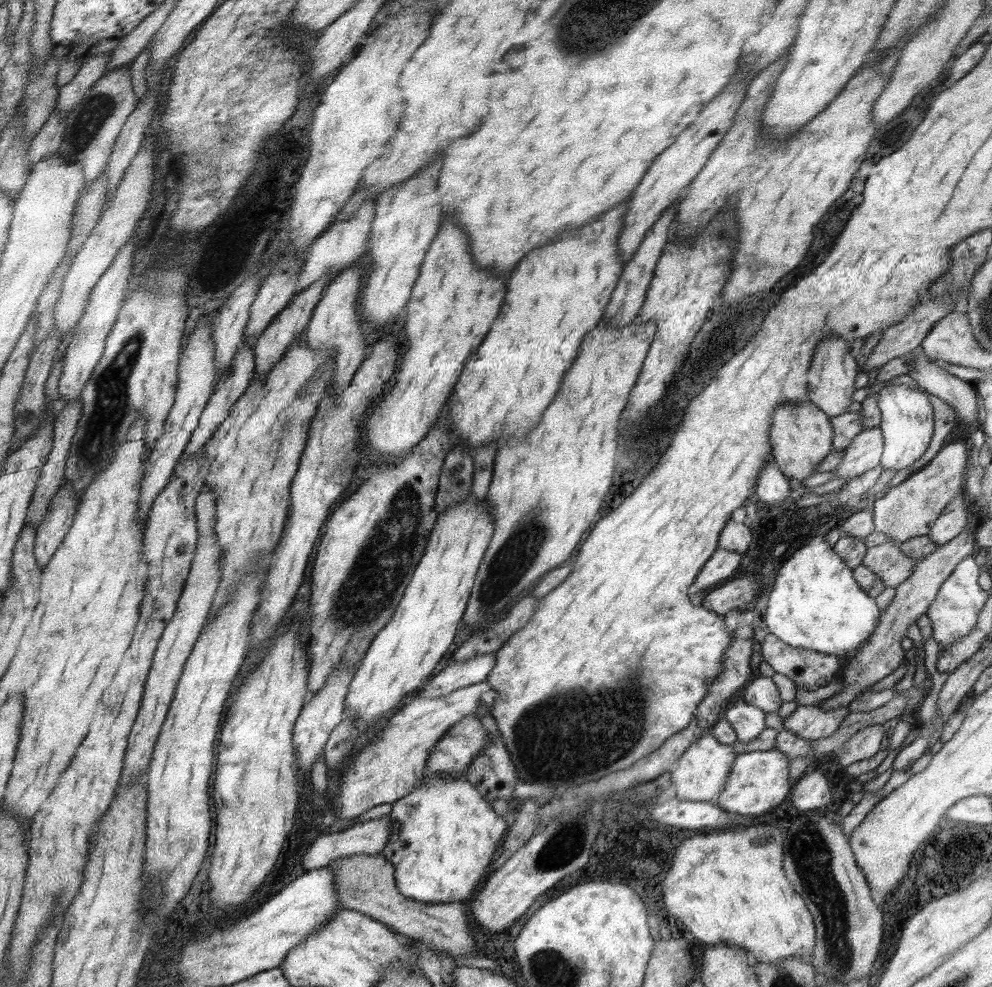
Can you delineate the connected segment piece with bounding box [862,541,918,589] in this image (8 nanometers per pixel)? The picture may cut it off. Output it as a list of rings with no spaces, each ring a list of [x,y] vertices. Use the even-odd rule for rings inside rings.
[[[884,541],[882,544],[867,548],[863,566],[874,572],[888,588],[896,588],[904,583],[918,562],[901,551],[899,543]]]

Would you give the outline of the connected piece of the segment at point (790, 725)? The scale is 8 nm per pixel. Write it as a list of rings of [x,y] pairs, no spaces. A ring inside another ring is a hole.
[[[800,706],[782,719],[783,730],[793,732],[798,738],[815,741],[833,735],[849,712],[848,707],[824,711],[820,706]]]

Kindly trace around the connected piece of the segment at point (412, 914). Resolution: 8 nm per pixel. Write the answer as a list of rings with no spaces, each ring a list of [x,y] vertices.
[[[357,854],[331,860],[327,864],[336,875],[337,892],[340,892],[342,906],[346,909],[366,914],[376,921],[389,926],[395,933],[420,940],[436,954],[446,954],[454,960],[467,954],[478,955],[474,939],[474,923],[467,904],[431,904],[419,902],[404,896],[397,888],[394,867],[382,854]]]

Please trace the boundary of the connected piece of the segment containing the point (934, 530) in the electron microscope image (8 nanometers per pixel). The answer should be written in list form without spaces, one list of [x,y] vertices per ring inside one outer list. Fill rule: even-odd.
[[[956,494],[944,512],[934,521],[928,536],[938,545],[950,542],[958,536],[966,524],[970,513],[964,504],[963,494]]]

